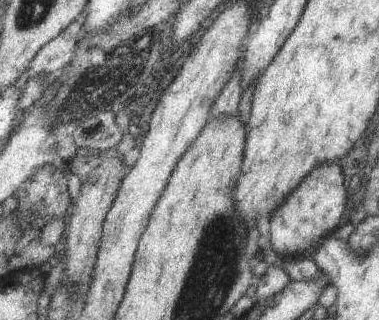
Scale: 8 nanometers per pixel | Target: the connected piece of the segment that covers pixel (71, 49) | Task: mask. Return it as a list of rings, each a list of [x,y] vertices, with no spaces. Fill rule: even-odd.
[[[81,20],[70,24],[57,38],[46,44],[29,64],[27,78],[35,76],[57,75],[75,58],[80,40],[84,36],[84,25]]]

